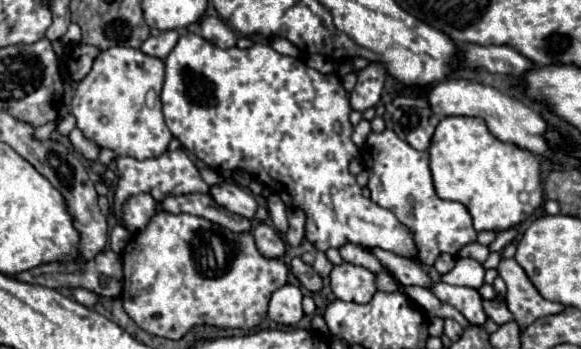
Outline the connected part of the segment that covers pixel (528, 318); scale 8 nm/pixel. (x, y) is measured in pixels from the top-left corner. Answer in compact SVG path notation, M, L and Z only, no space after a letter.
M501 258L497 272L507 284L507 306L513 312L521 332L541 316L563 312L565 306L545 300L513 258Z

